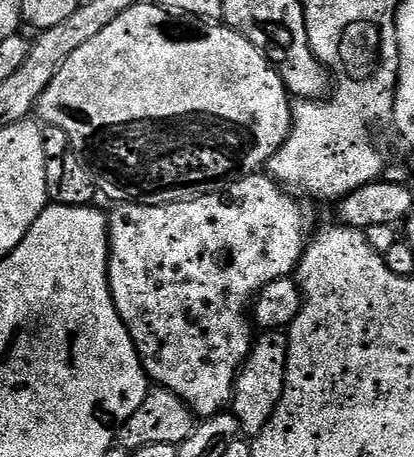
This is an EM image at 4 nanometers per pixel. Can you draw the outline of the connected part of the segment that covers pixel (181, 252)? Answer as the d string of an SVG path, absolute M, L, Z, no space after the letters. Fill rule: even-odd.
M267 174L243 176L237 184L231 185L225 192L228 193L224 197L197 194L192 200L177 199L175 202L161 202L154 206L117 203L113 207L116 209L108 216L108 285L114 306L138 350L149 381L182 398L196 418L216 416L231 405L236 377L239 376L244 359L250 354L254 343L254 324L250 319L250 309L267 284L283 276L291 277L295 273L314 232L312 212L304 205L307 203L285 190Z

